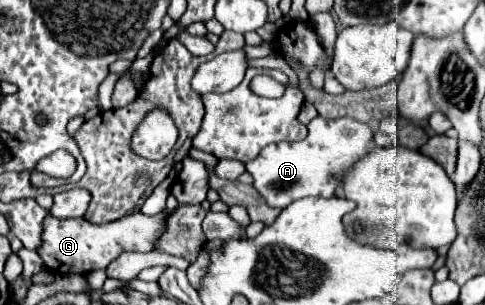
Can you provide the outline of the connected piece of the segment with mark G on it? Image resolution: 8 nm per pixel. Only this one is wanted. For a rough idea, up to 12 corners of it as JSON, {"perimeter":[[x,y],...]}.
{"perimeter":[[165,212],[107,224],[47,214],[39,256],[53,274],[89,274],[151,252]]}

